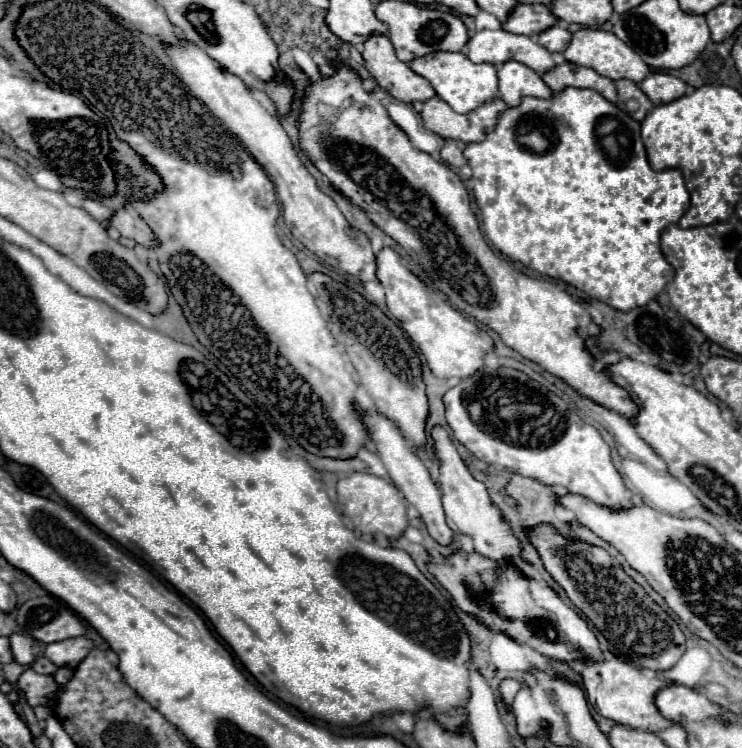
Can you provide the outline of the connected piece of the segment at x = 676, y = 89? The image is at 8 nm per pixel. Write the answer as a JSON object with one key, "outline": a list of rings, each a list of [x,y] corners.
{"outline":[[[652,72],[640,82],[640,88],[654,104],[666,104],[686,94],[686,84],[666,72]]]}

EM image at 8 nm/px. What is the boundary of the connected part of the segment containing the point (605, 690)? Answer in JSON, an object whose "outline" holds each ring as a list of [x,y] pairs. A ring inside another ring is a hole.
{"outline":[[[614,654],[614,658],[606,658],[604,662],[584,657],[581,675],[583,677],[583,686],[587,690],[588,703],[598,710],[604,718],[614,720],[616,724],[624,724],[636,730],[648,730],[648,732],[658,732],[664,728],[674,726],[676,722],[664,718],[660,710],[656,708],[656,694],[668,686],[668,682],[660,678],[652,677],[646,674],[646,669],[636,666],[628,660]],[[598,692],[598,698],[597,698]]]}

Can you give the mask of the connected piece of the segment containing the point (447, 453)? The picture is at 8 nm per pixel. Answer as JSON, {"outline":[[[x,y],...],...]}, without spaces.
{"outline":[[[440,426],[432,428],[432,438],[434,438],[434,448],[436,448],[436,458],[440,460],[440,480],[442,480],[442,504],[448,520],[454,522],[456,530],[470,536],[474,540],[474,550],[490,560],[508,560],[516,562],[522,560],[522,544],[516,538],[514,530],[510,528],[508,520],[502,516],[500,508],[490,500],[488,488],[478,482],[466,464],[462,462],[456,446],[452,444],[448,432]]]}

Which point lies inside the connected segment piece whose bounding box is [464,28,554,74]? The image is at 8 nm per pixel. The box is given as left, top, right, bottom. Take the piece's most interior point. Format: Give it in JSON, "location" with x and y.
{"location":[495,46]}

